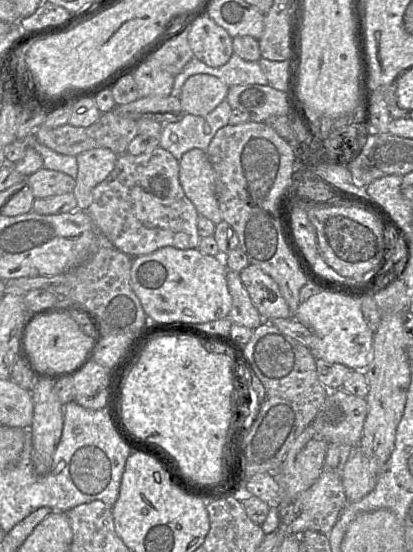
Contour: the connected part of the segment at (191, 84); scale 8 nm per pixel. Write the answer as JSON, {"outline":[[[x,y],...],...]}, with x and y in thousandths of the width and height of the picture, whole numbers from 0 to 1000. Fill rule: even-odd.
{"outline":[[[472,134],[441,158],[436,185],[448,207],[496,210],[547,179],[554,156],[508,134]]]}

